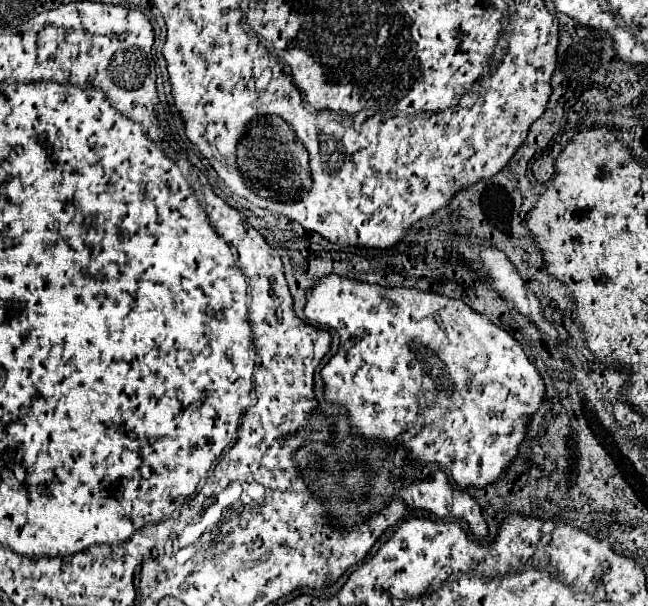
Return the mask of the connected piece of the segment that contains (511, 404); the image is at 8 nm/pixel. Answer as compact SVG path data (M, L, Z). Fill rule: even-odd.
M328 276L316 282L316 286L308 294L304 312L308 320L312 320L316 326L334 328L340 334L340 352L322 368L322 378L326 382L326 398L334 404L346 406L350 416L350 426L360 436L404 444L410 450L412 458L418 458L422 464L428 464L428 462L438 464L440 468L450 472L454 482L462 488L468 488L468 486L482 488L490 482L496 482L502 476L504 468L516 458L518 446L526 434L526 424L544 400L544 382L536 372L536 368L526 358L520 344L506 330L492 324L486 316L480 316L478 312L468 308L462 300L452 300L434 292L420 292L414 288L382 288L376 284L364 284L364 282L340 278L340 276Z

